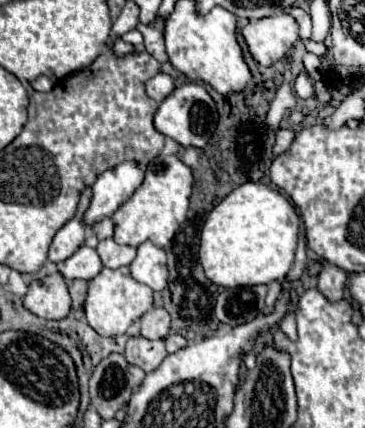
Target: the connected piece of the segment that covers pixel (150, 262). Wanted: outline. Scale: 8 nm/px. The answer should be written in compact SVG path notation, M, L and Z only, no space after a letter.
M143 242L137 248L137 256L129 264L129 270L137 282L149 286L151 290L163 290L167 284L165 250L153 242Z

